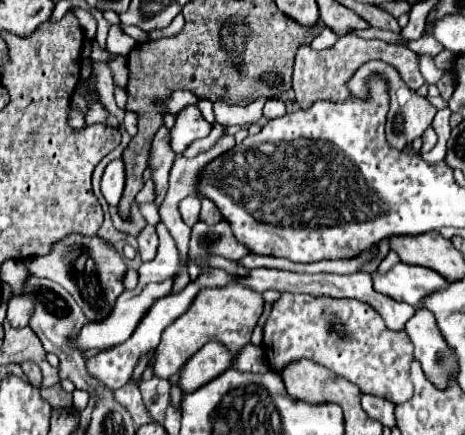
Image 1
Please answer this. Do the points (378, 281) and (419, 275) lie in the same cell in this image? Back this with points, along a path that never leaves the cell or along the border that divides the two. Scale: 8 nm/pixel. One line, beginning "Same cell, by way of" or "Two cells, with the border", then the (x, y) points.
Same cell, by way of (398, 288)

